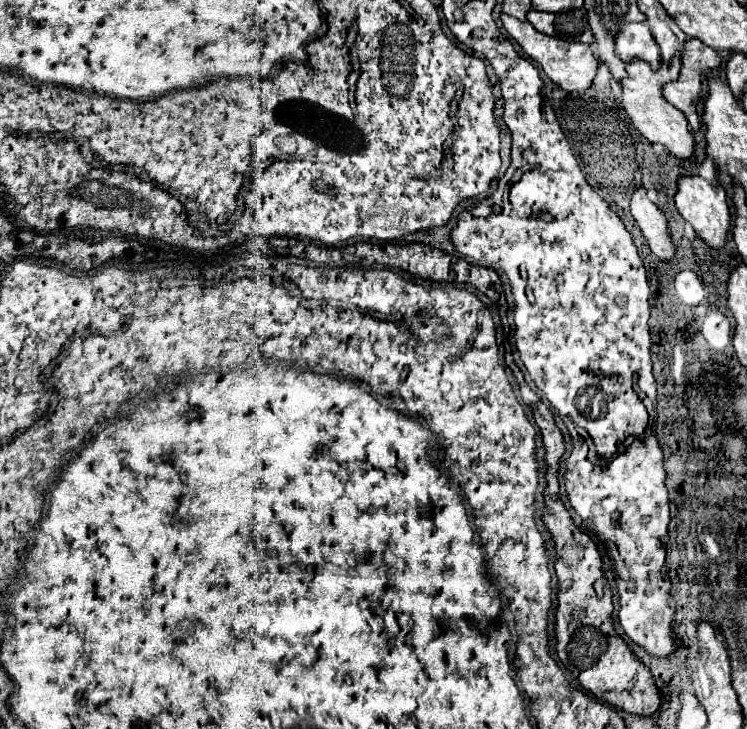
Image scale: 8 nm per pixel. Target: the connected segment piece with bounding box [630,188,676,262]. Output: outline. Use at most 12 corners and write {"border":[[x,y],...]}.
{"border":[[632,194],[630,212],[652,254],[674,260],[668,220],[646,198]]}

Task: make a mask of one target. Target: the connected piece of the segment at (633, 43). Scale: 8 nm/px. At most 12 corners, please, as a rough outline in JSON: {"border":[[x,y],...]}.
{"border":[[628,22],[616,34],[622,62],[642,58],[658,68],[658,44],[644,22]]}

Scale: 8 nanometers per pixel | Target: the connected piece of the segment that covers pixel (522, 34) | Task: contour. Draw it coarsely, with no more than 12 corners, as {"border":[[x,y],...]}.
{"border":[[500,14],[506,32],[566,92],[590,88],[588,44],[554,40]]}

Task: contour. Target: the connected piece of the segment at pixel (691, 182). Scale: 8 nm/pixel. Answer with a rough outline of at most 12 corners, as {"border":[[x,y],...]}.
{"border":[[680,176],[676,208],[710,248],[730,228],[718,180]]}

